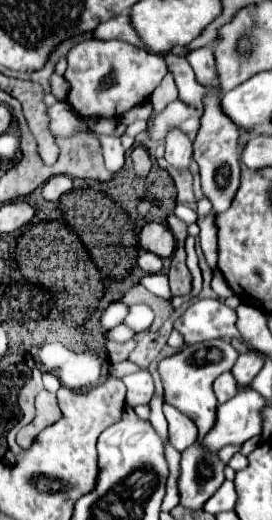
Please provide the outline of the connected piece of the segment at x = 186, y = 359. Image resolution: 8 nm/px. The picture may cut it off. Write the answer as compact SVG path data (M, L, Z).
M210 340L210 342L196 342L194 346L184 346L180 352L164 358L158 362L158 374L164 384L164 402L186 414L196 426L200 436L204 436L214 424L214 410L216 398L212 390L212 382L226 370L232 370L238 352L232 348L230 342L224 340Z

